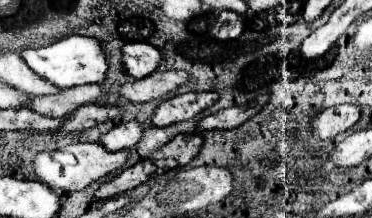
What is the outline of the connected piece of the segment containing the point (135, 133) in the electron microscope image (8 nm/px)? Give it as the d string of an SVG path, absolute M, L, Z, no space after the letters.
M132 120L126 124L118 124L100 142L106 144L106 148L110 148L110 152L118 152L124 148L132 148L134 144L140 142L140 138L142 138L142 126L140 126L140 122Z

